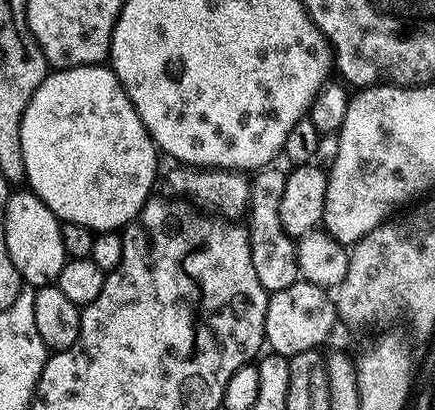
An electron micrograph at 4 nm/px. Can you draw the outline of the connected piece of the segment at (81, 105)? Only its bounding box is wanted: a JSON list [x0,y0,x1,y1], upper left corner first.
[20,64,160,232]

